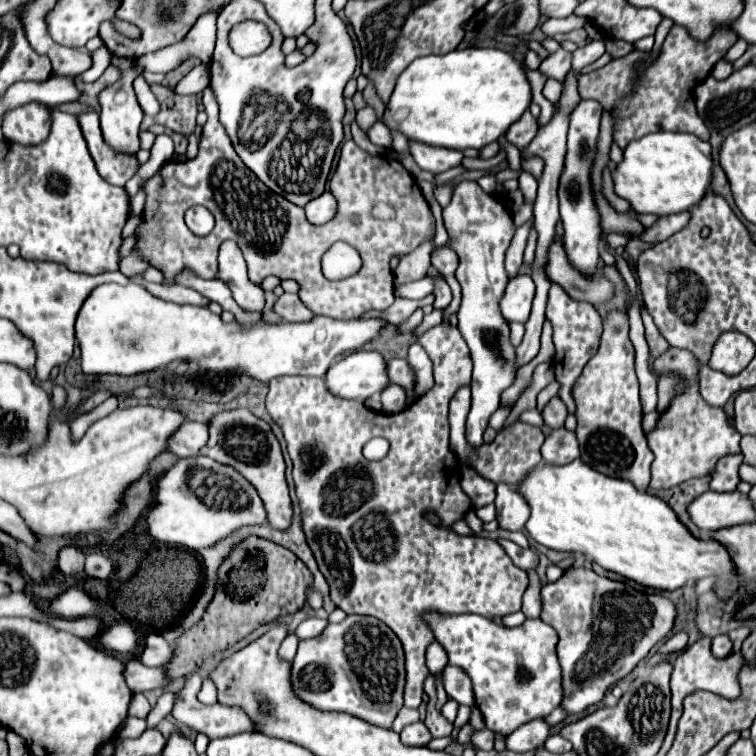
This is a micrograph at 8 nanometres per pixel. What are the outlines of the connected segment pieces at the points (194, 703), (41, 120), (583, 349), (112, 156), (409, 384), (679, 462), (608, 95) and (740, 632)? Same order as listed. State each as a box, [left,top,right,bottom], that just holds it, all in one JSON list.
[[172,680,256,738],[2,102,52,146],[546,284,602,414],[78,112,138,186],[386,360,416,402],[648,348,740,488],[578,26,738,150],[728,628,750,654]]

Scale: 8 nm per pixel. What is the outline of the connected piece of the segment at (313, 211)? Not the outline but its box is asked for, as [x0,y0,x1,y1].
[304,190,336,224]

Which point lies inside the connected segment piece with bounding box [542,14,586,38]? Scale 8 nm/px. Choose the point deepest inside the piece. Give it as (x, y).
(552, 26)

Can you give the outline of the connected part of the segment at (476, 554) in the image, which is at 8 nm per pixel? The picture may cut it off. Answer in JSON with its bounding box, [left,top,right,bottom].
[266,326,528,708]

